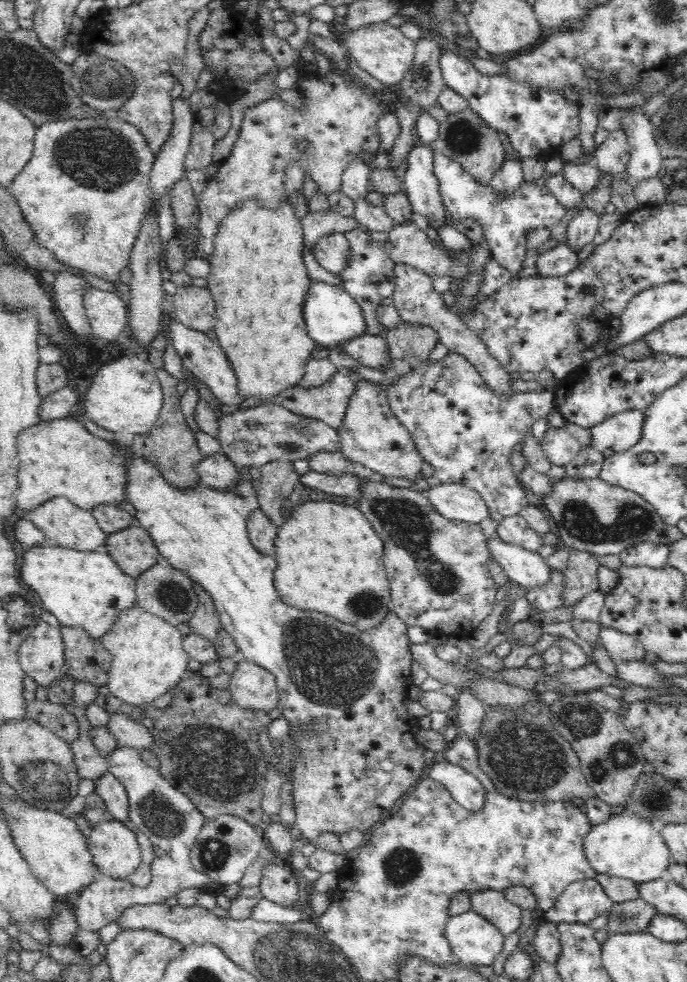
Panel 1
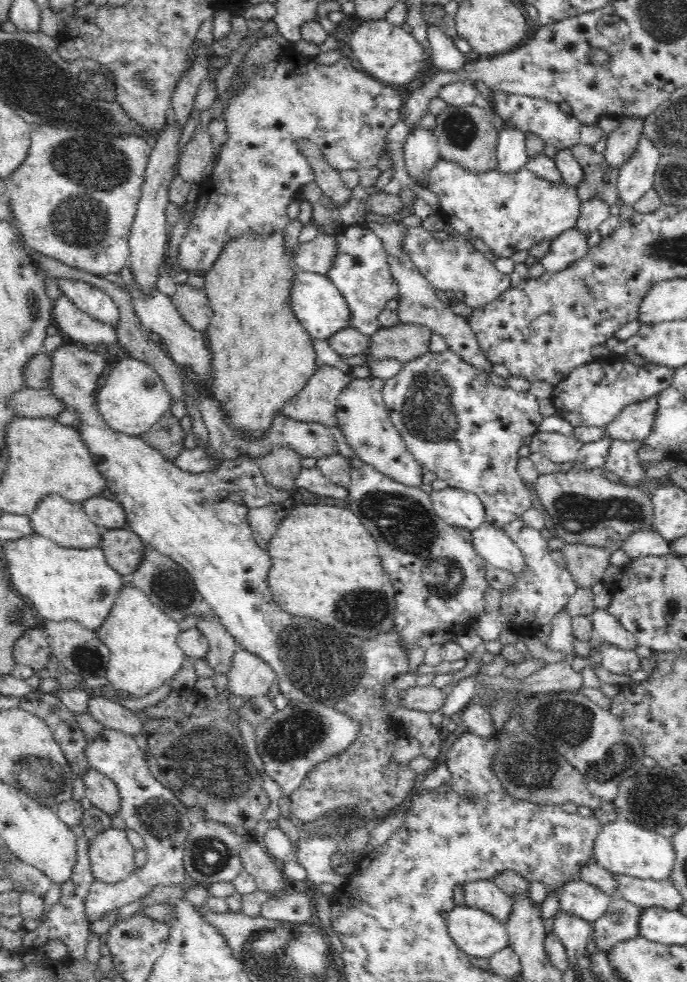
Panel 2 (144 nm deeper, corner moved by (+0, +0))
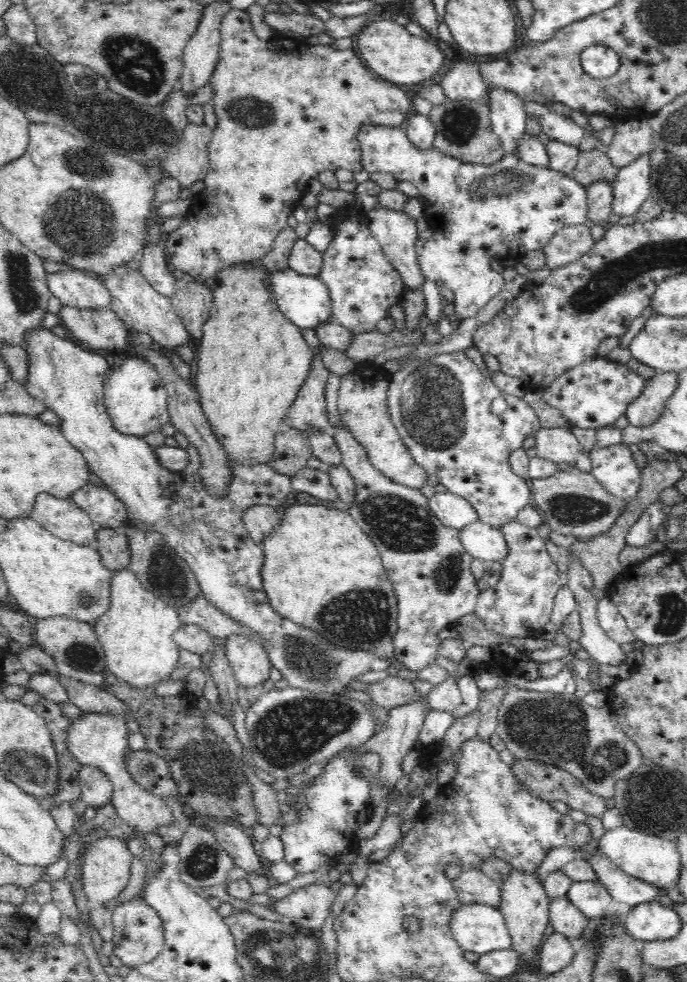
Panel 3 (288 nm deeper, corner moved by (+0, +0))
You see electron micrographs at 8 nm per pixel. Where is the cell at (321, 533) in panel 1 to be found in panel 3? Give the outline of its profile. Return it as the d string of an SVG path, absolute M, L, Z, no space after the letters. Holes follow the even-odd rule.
M296 504L286 508L282 524L272 536L262 544L264 566L262 582L272 608L294 624L322 634L328 642L342 650L372 652L374 656L398 664L394 652L394 636L398 634L398 596L390 574L384 568L380 550L374 548L370 538L358 528L358 524L346 512L324 506L304 506Z

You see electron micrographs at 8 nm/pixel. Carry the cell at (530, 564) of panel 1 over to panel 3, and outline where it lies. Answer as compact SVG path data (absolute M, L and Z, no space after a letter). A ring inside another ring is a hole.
M480 522L460 528L460 542L464 550L474 558L502 562L508 556L508 546L502 530L496 530Z

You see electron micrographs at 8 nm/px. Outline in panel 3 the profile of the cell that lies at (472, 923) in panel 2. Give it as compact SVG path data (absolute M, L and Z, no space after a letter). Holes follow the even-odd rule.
M466 904L452 916L450 928L454 940L464 952L490 954L498 950L514 950L514 940L500 908Z

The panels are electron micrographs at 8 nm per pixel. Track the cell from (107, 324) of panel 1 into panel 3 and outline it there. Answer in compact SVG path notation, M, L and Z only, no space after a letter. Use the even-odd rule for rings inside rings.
M68 268L48 274L48 288L54 298L72 308L110 308L110 290L84 270Z

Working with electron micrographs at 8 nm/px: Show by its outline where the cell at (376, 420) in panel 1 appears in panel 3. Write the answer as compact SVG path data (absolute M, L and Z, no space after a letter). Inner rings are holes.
M364 362L362 370L352 370L344 374L340 384L340 398L338 398L340 418L356 436L358 444L366 446L366 454L374 470L378 470L382 476L390 478L400 486L420 490L428 482L428 474L420 464L414 462L412 454L408 452L408 446L402 442L402 436L398 434L398 428L392 422L390 404L388 404L390 372L392 372L390 366L368 370L368 364Z

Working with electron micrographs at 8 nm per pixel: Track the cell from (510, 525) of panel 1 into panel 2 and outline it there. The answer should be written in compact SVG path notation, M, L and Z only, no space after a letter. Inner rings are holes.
M522 518L506 524L504 532L514 542L514 546L520 548L520 552L524 556L524 566L526 568L522 572L516 572L514 574L516 576L514 586L506 586L506 590L502 592L498 612L506 616L508 630L518 634L520 638L522 636L534 636L544 624L550 624L552 618L564 606L568 606L570 598L578 590L578 584L572 580L572 574L564 572L560 568L560 564L554 560L552 550L548 548L548 540L542 538L538 530L526 526L522 522Z

